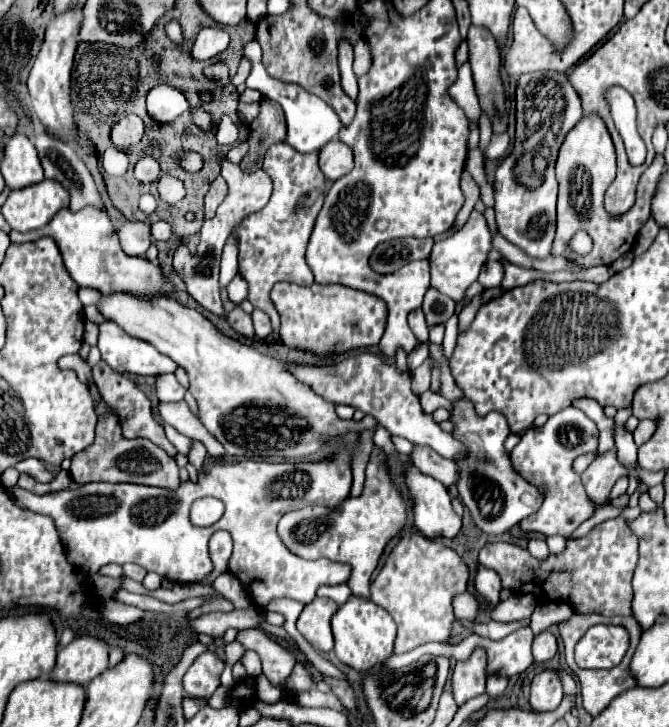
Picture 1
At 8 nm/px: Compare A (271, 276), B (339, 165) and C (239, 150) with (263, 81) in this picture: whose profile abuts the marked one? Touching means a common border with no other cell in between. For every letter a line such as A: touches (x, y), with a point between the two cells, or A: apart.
A: touches (297, 150)
B: touches (328, 141)
C: apart

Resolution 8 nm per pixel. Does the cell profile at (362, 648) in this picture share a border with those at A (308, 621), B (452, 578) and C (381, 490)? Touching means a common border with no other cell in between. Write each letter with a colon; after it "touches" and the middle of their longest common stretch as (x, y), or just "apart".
A: touches (332, 631)
B: touches (391, 617)
C: touches (361, 597)

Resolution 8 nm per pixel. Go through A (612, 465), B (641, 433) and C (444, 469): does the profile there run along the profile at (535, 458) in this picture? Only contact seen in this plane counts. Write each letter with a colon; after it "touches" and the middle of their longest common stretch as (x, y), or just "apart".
A: touches (586, 491)
B: apart
C: apart

